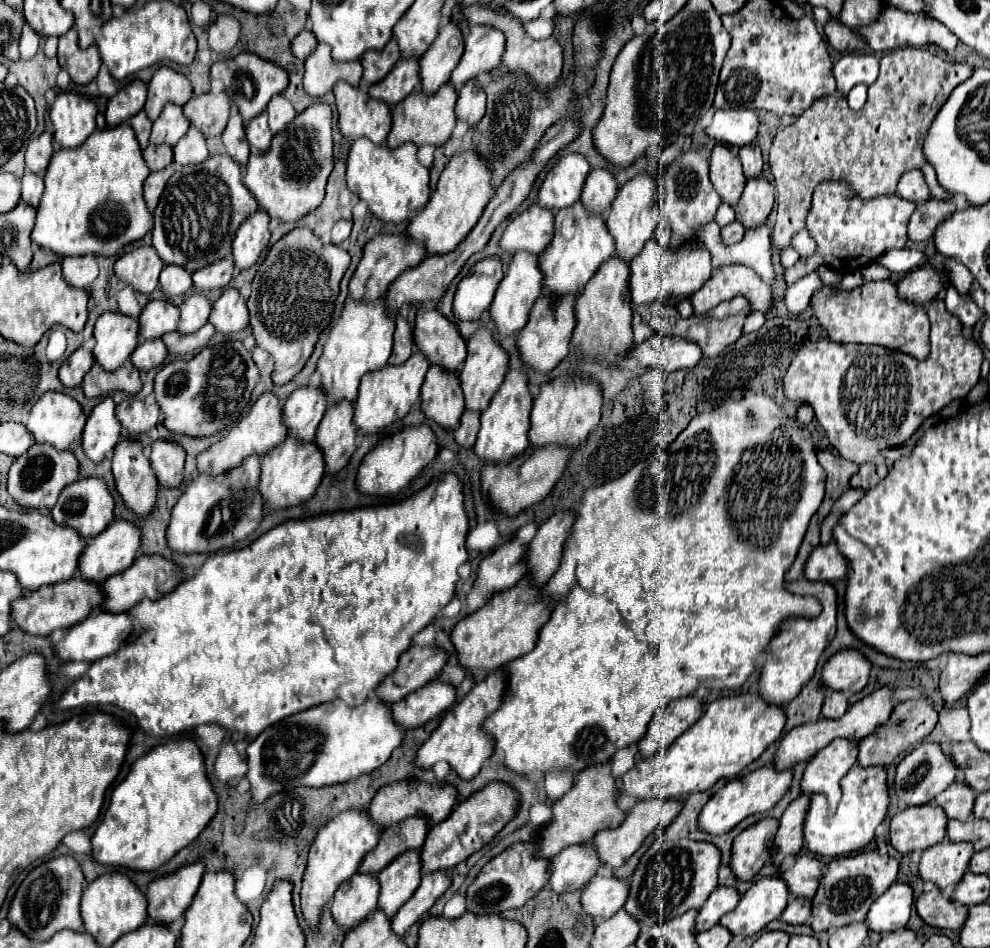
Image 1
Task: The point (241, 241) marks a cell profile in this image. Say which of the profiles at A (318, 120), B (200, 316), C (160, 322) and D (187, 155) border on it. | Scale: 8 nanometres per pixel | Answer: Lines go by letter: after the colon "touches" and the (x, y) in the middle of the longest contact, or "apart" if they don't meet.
A: touches (266, 212)
B: apart
C: apart
D: apart

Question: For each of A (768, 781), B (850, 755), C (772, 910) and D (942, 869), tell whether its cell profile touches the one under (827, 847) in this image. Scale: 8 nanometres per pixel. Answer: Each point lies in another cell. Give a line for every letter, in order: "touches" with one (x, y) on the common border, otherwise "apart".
A: apart
B: touches (840, 788)
C: apart
D: apart

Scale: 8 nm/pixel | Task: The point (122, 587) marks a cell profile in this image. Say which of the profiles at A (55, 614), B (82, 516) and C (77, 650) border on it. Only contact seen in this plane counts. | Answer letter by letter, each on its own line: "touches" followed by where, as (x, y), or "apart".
A: touches (102, 595)
B: apart
C: touches (112, 612)

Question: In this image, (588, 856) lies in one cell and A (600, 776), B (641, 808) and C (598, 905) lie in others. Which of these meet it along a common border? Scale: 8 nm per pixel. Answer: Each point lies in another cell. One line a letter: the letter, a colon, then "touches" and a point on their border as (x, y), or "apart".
A: touches (569, 845)
B: touches (597, 852)
C: touches (589, 881)

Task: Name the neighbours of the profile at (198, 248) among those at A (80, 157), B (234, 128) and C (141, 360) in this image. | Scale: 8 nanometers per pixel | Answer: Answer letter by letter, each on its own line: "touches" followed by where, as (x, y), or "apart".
A: touches (153, 221)
B: touches (234, 160)
C: apart

